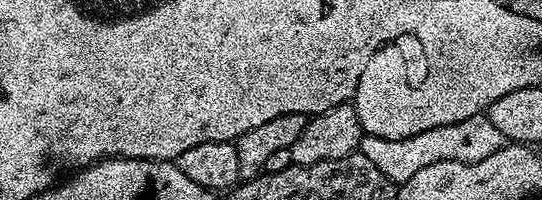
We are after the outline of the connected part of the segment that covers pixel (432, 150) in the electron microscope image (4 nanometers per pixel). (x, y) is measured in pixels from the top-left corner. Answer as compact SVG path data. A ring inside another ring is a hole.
M478 115L463 119L463 123L451 123L447 127L435 127L431 131L419 131L419 135L411 135L407 139L379 139L365 135L362 136L359 152L371 159L371 163L375 163L375 167L379 167L379 171L383 171L387 179L394 183L404 183L411 179L411 175L423 171L423 167L431 167L431 163L479 163L504 149L506 144L505 137L494 127L489 116Z

